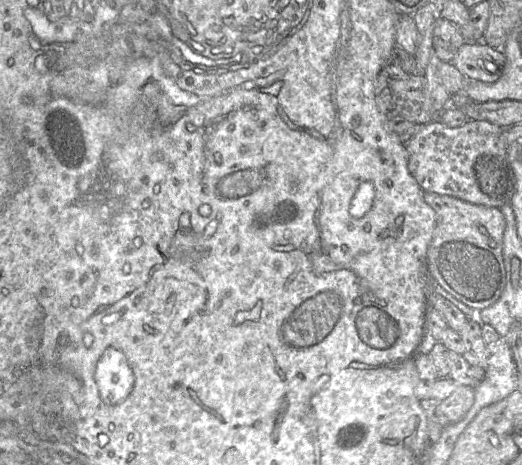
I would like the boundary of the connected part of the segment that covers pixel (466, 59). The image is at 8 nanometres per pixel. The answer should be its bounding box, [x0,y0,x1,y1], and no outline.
[452,42,506,83]

